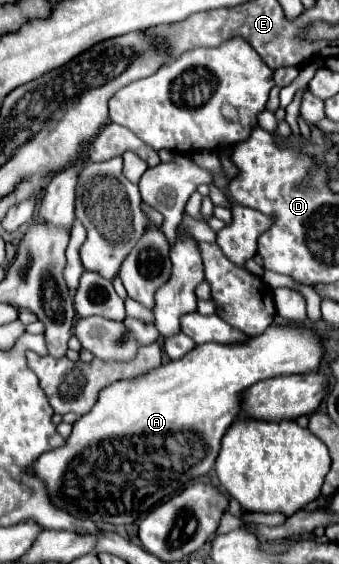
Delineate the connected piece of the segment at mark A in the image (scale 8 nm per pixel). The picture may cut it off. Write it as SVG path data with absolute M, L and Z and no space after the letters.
M269 326L263 336L255 336L245 344L233 346L211 342L195 346L179 360L171 360L141 376L119 380L103 388L91 412L73 424L73 432L65 444L41 454L39 460L27 468L27 474L45 482L51 502L75 518L113 526L133 524L157 502L179 492L189 480L195 480L213 468L221 438L237 418L241 392L245 388L259 380L317 370L321 356L323 348L315 332L289 326Z

